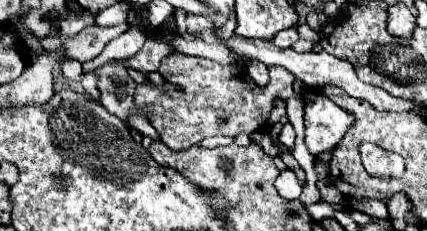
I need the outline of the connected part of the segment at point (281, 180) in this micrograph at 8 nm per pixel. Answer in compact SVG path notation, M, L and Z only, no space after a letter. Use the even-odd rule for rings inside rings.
M290 169L280 173L280 177L276 179L276 189L278 189L278 193L280 193L284 199L288 199L288 201L298 199L300 193L302 193L302 187L300 187L300 183L298 183L296 173L290 171Z

